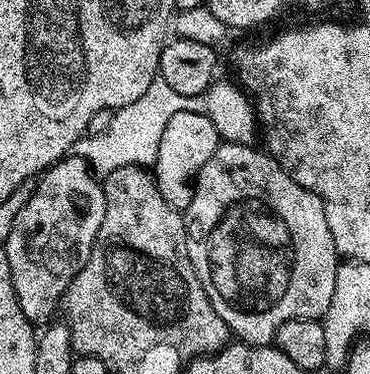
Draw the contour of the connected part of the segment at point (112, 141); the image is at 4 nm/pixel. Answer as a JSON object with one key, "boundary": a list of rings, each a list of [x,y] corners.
{"boundary":[[[156,79],[147,86],[147,91],[135,98],[127,106],[116,109],[103,134],[84,135],[75,145],[76,155],[89,163],[94,173],[104,174],[111,170],[119,170],[119,166],[139,166],[149,168],[159,154],[159,138],[163,138],[163,129],[167,121],[180,112],[204,112],[204,96],[184,96],[171,90],[167,82]]]}

